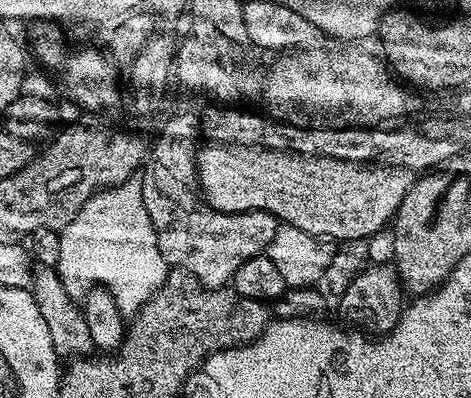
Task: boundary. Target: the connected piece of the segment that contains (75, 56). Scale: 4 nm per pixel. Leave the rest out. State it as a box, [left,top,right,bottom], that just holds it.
[32,21,120,113]

